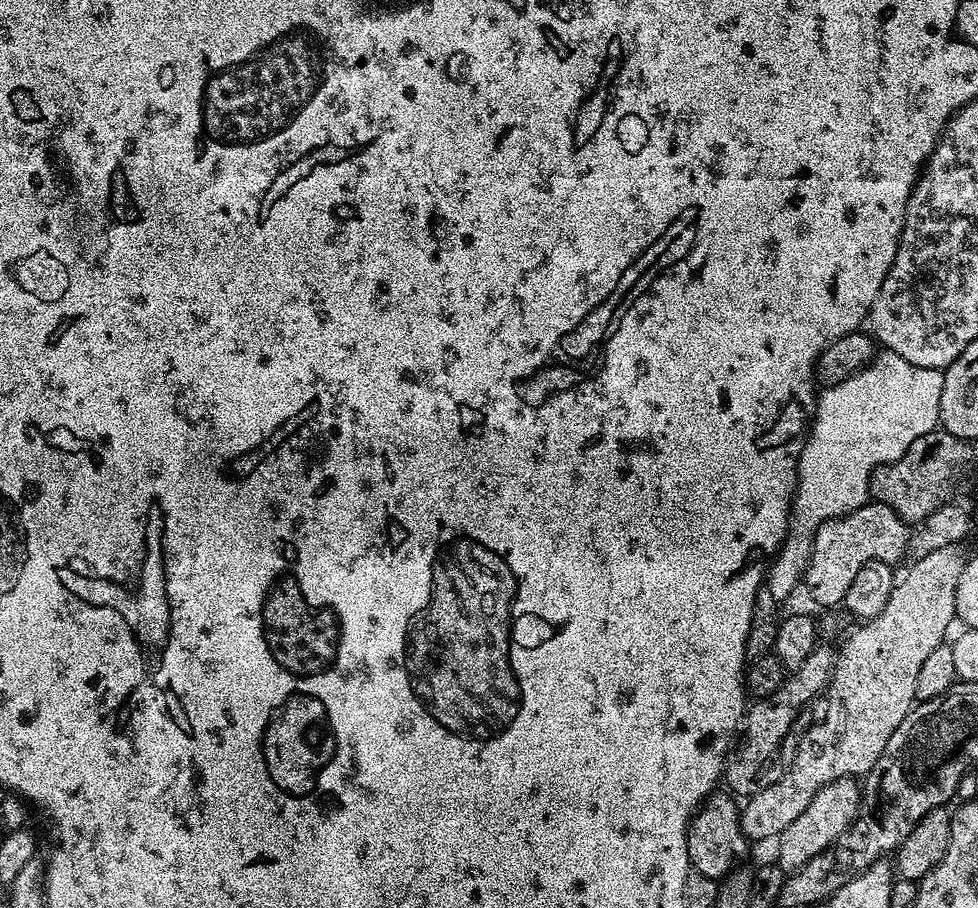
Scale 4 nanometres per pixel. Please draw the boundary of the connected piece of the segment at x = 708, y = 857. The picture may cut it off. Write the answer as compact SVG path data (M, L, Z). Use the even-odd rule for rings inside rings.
M717 790L707 797L688 826L688 862L691 871L717 882L743 861L740 859L750 847L750 841L740 825L741 805L735 795L723 791Z

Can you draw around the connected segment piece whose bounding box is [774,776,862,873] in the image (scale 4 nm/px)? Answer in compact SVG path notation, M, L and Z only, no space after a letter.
M850 776L838 778L822 786L822 790L818 790L818 794L810 798L810 806L806 806L806 810L802 810L802 814L798 814L798 818L794 818L794 822L790 822L790 826L786 826L786 830L782 830L782 834L775 841L775 863L785 873L797 872L802 866L806 866L806 862L810 862L810 858L814 858L814 854L822 854L822 850L831 846L860 813L861 795L861 785Z

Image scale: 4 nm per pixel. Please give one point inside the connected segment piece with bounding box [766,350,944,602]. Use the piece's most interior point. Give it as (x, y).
(871, 418)

